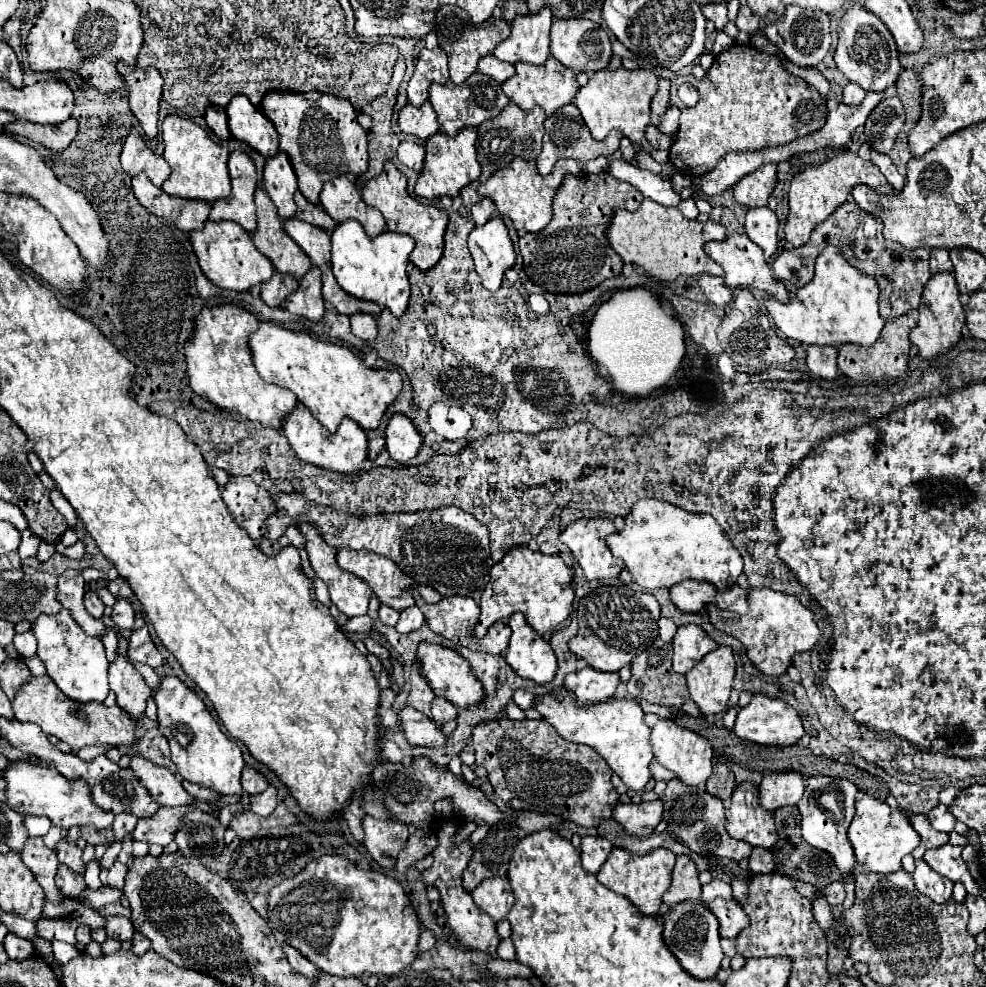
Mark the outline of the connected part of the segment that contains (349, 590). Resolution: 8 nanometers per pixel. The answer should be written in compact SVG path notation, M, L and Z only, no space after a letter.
M298 523L298 529L302 531L302 535L304 535L304 539L306 539L306 551L308 551L308 557L310 557L310 565L312 565L312 569L316 571L316 575L328 585L328 593L330 593L332 603L334 603L334 605L340 609L340 613L344 613L346 617L366 615L372 589L370 589L362 579L358 579L356 575L352 575L352 573L348 573L346 569L338 567L338 563L336 563L336 549L330 547L330 545L318 535L318 531L316 531L310 523Z

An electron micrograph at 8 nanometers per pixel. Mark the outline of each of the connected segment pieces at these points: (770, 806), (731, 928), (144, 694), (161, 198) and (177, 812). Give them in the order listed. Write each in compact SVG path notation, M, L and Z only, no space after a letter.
M772 771L764 775L758 791L760 805L766 807L766 811L796 805L804 793L804 777L798 771Z
M718 897L712 903L708 903L708 907L710 907L710 911L714 911L714 915L720 921L720 935L722 937L736 939L738 933L748 927L748 915L744 913L742 905L736 899L726 901L726 899Z
M118 639L118 651L116 659L110 663L108 679L110 679L110 689L116 693L116 703L134 719L140 719L144 715L146 701L152 695L152 689L128 661L126 639Z
M146 173L132 177L132 191L136 199L154 215L168 219L178 229L190 233L200 231L208 219L210 203L198 199L182 199L166 195L160 187L152 185Z
M190 803L190 805L182 805L182 807L158 807L158 811L148 817L148 819L140 819L136 823L136 829L132 831L132 837L138 841L146 841L146 843L156 843L166 847L168 843L174 841L174 835L178 833L178 829L184 825L184 815L188 815L190 811L206 811L208 815L218 813L218 807L212 803Z

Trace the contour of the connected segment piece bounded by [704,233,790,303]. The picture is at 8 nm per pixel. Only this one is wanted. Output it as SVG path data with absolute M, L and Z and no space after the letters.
M734 233L734 235L730 235L724 241L710 241L710 243L706 243L704 251L706 251L706 255L710 259L714 259L724 269L724 281L726 281L726 285L730 285L730 287L756 287L756 289L762 289L762 291L774 295L782 303L788 303L790 297L788 297L786 285L782 281L774 279L774 275L772 275L772 271L768 267L768 261L764 259L762 249L756 243L752 243L748 239L748 235Z

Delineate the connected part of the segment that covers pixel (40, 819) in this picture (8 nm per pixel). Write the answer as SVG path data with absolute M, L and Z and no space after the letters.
M26 816L24 825L29 836L44 836L50 829L51 822L45 816Z

